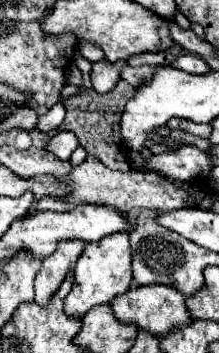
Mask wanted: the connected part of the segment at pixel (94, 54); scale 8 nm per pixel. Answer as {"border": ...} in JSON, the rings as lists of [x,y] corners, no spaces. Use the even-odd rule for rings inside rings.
{"border":[[[78,41],[78,47],[76,47],[76,53],[88,61],[100,61],[104,57],[102,49],[98,45],[92,45],[92,43],[86,43],[86,41]]]}

